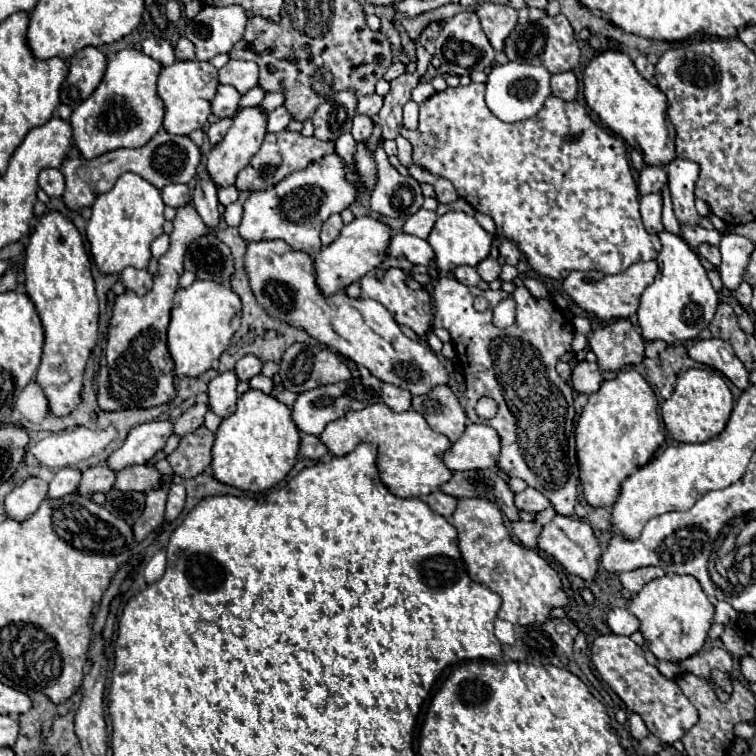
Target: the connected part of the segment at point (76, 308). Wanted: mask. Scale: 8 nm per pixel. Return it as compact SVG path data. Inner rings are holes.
M46 211L36 217L22 271L26 293L36 305L46 335L36 381L44 389L50 409L56 415L68 415L80 403L84 367L98 339L98 299L90 267L84 241L64 213Z

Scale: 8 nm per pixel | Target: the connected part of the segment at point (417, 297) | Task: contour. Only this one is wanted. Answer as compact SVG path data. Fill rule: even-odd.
M388 269L388 273L378 279L366 275L360 279L362 297L386 303L386 309L402 325L408 325L418 337L428 333L432 323L432 297L428 291L412 291L404 283L404 271Z

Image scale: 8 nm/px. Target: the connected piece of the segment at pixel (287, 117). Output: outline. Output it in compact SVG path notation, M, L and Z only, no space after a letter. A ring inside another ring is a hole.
M282 105L282 107L274 109L274 111L268 115L268 131L270 131L270 133L282 131L282 129L288 127L290 121L292 121L292 113Z

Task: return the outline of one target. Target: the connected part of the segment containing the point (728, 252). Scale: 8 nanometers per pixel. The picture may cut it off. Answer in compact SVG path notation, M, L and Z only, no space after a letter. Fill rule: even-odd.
M724 235L720 243L722 263L718 267L720 277L724 281L724 287L734 291L744 277L744 271L750 263L750 255L754 251L754 243L750 243L742 235Z

